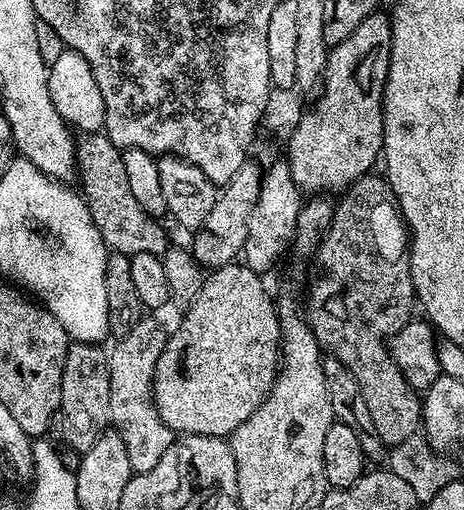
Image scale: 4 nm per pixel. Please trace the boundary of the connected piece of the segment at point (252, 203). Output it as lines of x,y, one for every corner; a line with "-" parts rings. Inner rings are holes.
247,159
232,175
232,179
221,186
214,198
212,211
208,211
208,219
204,219
202,228
193,234
192,252
198,264
213,271
221,265
233,265
243,256
248,235
248,219
252,215
252,207
256,207
256,199
260,197
263,166
258,166
254,159

